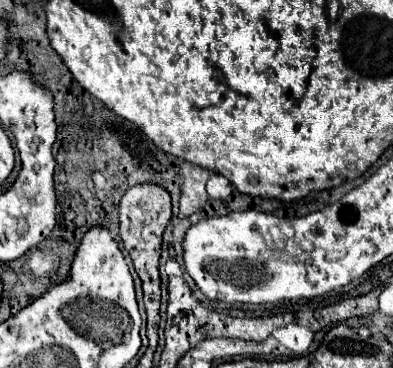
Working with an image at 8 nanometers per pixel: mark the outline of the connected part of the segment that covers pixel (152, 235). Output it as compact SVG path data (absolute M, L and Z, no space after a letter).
M136 184L128 188L128 192L124 192L118 204L118 214L120 214L120 238L134 262L142 286L160 286L158 260L160 260L162 232L172 216L170 194L156 184Z

